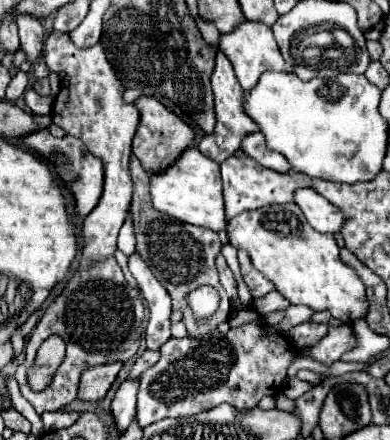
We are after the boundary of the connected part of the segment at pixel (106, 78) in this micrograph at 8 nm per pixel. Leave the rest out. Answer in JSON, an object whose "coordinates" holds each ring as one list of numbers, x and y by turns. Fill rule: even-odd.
{"coordinates":[[51,32,45,40,43,60,49,72,57,72,61,78,61,92,53,104,53,122,61,126,69,136,83,140,87,150,103,160,105,166,105,188,99,204,83,222,83,258,81,266,89,266,91,260,101,260,113,256,117,250,117,234,123,226,131,196,133,184,129,174,129,156,131,156,131,140,139,126,139,110,135,104,127,104,123,100,125,86,117,78,113,66,109,64,105,50,101,44,91,48,77,48,69,34]]}

